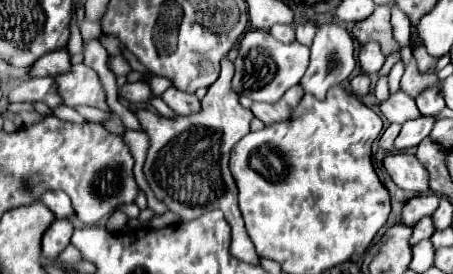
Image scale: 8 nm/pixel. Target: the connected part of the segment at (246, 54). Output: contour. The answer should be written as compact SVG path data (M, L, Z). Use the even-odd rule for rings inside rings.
M249 30L239 46L239 56L235 60L235 78L233 90L239 96L247 96L253 102L277 102L285 90L299 84L305 68L309 62L309 48L301 42L293 40L291 44L277 42L265 30Z

